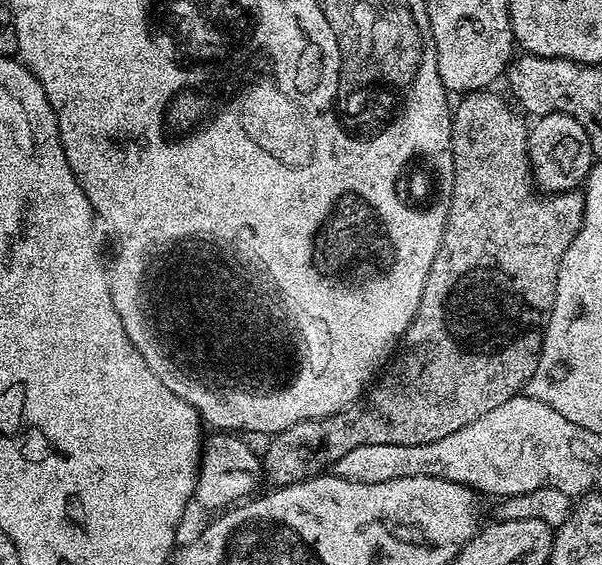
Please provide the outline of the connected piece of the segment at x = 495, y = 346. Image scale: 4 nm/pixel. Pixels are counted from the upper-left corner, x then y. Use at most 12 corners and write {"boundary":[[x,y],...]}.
{"boundary":[[461,95],[446,226],[402,347],[282,428],[269,485],[438,442],[527,389],[584,193]]}

